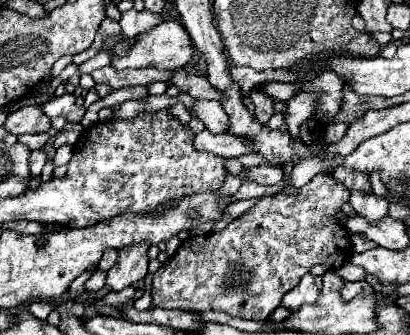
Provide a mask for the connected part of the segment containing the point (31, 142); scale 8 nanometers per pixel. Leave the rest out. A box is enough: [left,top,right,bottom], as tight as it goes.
[17,128,60,150]

